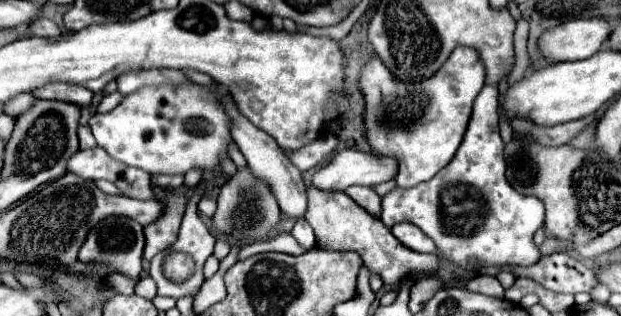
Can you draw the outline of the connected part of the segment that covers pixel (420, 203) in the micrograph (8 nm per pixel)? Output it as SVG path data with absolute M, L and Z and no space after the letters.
M485 85L481 89L463 143L447 167L427 183L419 183L411 189L395 187L383 197L381 221L387 227L403 221L417 225L433 239L439 255L461 269L471 269L471 259L477 259L477 267L473 269L487 269L533 265L541 257L539 249L533 245L533 235L543 225L545 209L537 197L517 193L505 177L497 95L497 85Z

